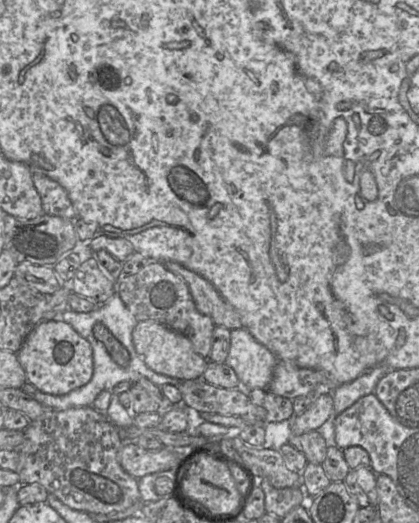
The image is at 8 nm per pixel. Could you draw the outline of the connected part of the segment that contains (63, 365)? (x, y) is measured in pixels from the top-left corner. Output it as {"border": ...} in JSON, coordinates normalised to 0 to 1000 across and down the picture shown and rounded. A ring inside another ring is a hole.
{"border":[[[98,614],[67,639],[38,675],[67,732],[103,751],[153,755],[205,736],[222,717],[215,656],[153,614]]]}

